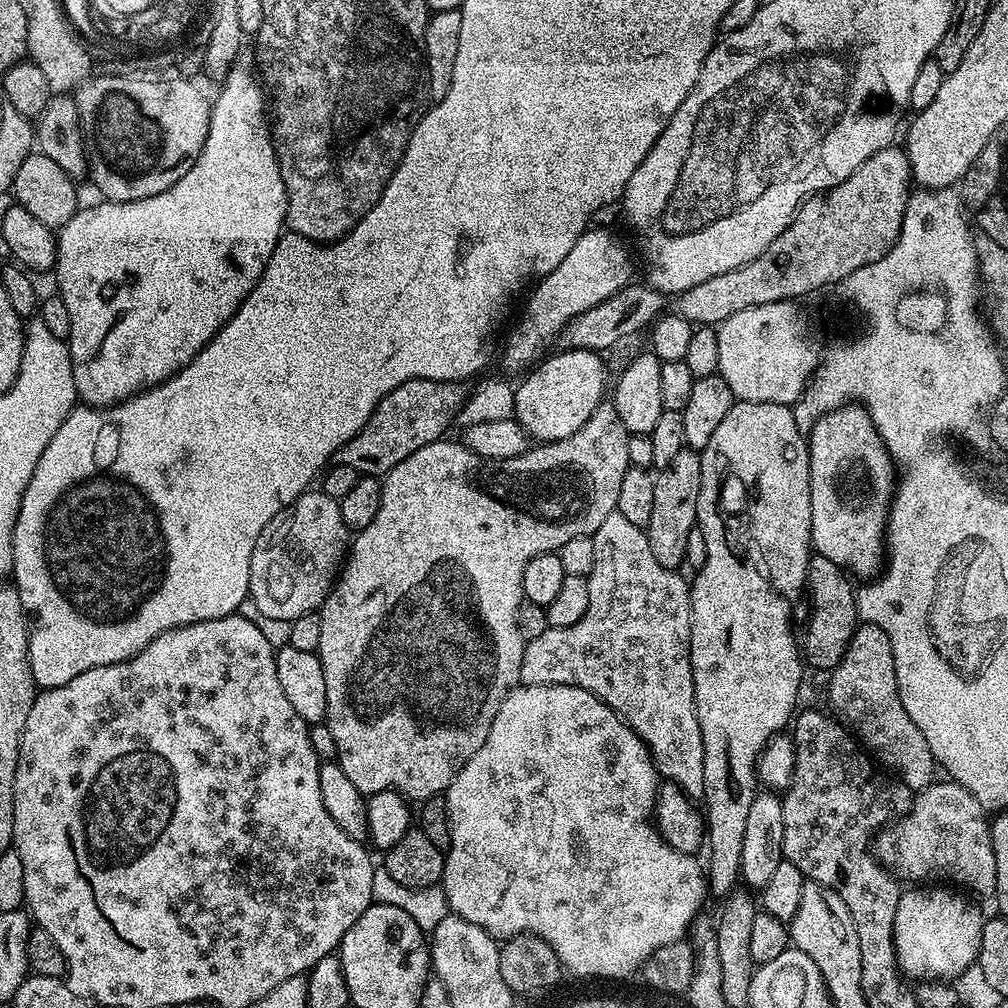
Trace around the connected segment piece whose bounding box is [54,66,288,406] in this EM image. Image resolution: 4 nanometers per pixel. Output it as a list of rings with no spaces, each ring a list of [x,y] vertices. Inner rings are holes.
[[[240,66],[231,67],[219,86],[221,86],[220,93],[217,94],[216,100],[214,96],[211,101],[212,113],[210,114],[208,137],[194,166],[190,166],[190,170],[186,170],[186,174],[182,174],[182,178],[178,178],[178,182],[174,182],[174,186],[162,190],[163,196],[172,196],[172,216],[168,216],[168,212],[164,212],[164,224],[172,224],[172,252],[168,252],[168,256],[172,256],[172,260],[168,260],[168,264],[164,264],[164,260],[160,260],[160,256],[164,256],[164,228],[160,228],[160,200],[155,200],[152,196],[138,198],[134,202],[109,200],[99,202],[100,204],[94,205],[93,208],[81,207],[74,214],[74,218],[70,218],[70,222],[66,222],[66,226],[59,229],[54,277],[56,276],[56,284],[60,287],[57,288],[58,294],[66,302],[66,310],[70,310],[70,334],[66,343],[72,355],[76,395],[85,405],[121,404],[124,400],[129,400],[131,396],[137,396],[147,388],[155,388],[163,380],[169,380],[175,372],[181,372],[240,309],[240,303],[250,295],[256,283],[262,278],[266,262],[270,258],[278,238],[285,231],[288,191],[282,182],[280,163],[272,145],[270,116],[266,111],[266,93],[259,79],[254,75],[253,69],[251,72],[250,69],[240,68]],[[160,272],[164,272],[164,276],[168,276],[168,272],[172,272],[172,352],[168,352],[168,340],[164,340],[164,336],[168,336],[168,332],[164,332],[164,328],[168,328],[168,324],[164,324],[164,312],[168,312],[168,308],[164,308],[164,304],[168,304],[168,300],[164,300],[164,296],[160,296],[160,288],[164,288],[164,276],[160,276]]]

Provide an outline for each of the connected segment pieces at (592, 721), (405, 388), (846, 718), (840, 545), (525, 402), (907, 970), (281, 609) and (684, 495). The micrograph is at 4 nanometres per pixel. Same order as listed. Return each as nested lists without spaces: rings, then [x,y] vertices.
[[[525,684],[513,688],[508,693],[508,697],[502,702],[502,706],[498,706],[498,714],[494,714],[494,726],[490,726],[490,734],[486,734],[486,742],[482,746],[482,750],[478,750],[478,754],[474,754],[474,758],[470,758],[470,762],[466,762],[466,766],[462,766],[462,770],[458,772],[454,778],[454,782],[450,782],[446,793],[451,832],[444,857],[444,879],[442,887],[448,898],[449,909],[455,915],[466,918],[466,922],[474,922],[474,926],[482,926],[482,930],[486,930],[497,938],[517,936],[523,932],[534,934],[550,945],[554,953],[560,952],[563,958],[569,959],[572,968],[575,968],[578,972],[599,972],[608,973],[609,975],[620,975],[620,973],[628,972],[629,969],[633,968],[633,965],[640,963],[640,960],[643,960],[644,956],[647,956],[648,952],[652,951],[652,948],[663,944],[665,940],[677,940],[684,936],[687,937],[690,929],[695,925],[698,917],[701,915],[700,907],[703,906],[704,899],[709,899],[710,896],[705,865],[701,861],[699,864],[696,861],[697,857],[693,853],[674,850],[674,846],[666,843],[663,836],[657,830],[654,823],[657,795],[658,773],[656,764],[652,761],[652,756],[649,754],[647,746],[642,742],[642,738],[613,708],[606,706],[606,702],[602,702],[594,694],[590,694],[590,690],[582,690],[578,686],[538,686],[537,684]]]
[[[411,380],[390,390],[390,394],[386,394],[382,398],[382,402],[378,402],[374,414],[370,414],[366,426],[362,426],[362,430],[358,430],[358,434],[354,438],[350,438],[350,442],[346,442],[346,446],[340,448],[339,463],[354,466],[365,476],[383,477],[384,473],[394,466],[398,466],[398,462],[402,462],[402,458],[410,458],[410,454],[414,454],[414,450],[422,450],[422,446],[441,439],[447,433],[444,431],[451,426],[452,420],[454,424],[470,395],[469,389],[464,388],[467,387],[455,380]]]
[[[859,623],[852,635],[850,646],[839,666],[831,671],[828,696],[835,717],[857,738],[857,741],[873,756],[873,759],[903,782],[913,792],[928,788],[938,770],[936,760],[930,751],[930,744],[923,737],[922,730],[915,726],[906,708],[902,706],[897,688],[897,671],[894,670],[893,647],[888,632],[874,623]]]
[[[849,402],[816,421],[807,433],[810,458],[810,526],[812,552],[830,558],[843,572],[864,578],[879,577],[886,563],[886,525],[892,494],[898,483],[898,469],[886,450],[868,412],[856,402]]]
[[[584,348],[560,350],[557,356],[543,357],[523,377],[524,381],[515,385],[514,419],[522,425],[529,437],[536,442],[551,442],[570,438],[574,430],[585,425],[590,414],[606,399],[604,383],[608,376],[604,373],[601,353],[587,352]]]
[[[912,886],[901,891],[895,914],[894,946],[905,977],[916,982],[948,982],[977,963],[986,923],[967,895],[948,886]]]
[[[309,490],[301,494],[290,506],[286,506],[262,530],[254,546],[250,560],[250,586],[248,595],[254,606],[266,614],[266,618],[296,620],[307,612],[316,612],[328,593],[332,591],[338,573],[350,548],[350,533],[346,522],[342,522],[339,500],[330,498],[325,492]]]
[[[689,447],[684,449],[670,461],[670,466],[659,469],[655,473],[654,507],[648,527],[648,541],[655,560],[661,566],[677,569],[684,562],[686,542],[690,538],[690,530],[697,527],[698,490],[702,486],[702,466],[700,452]]]

